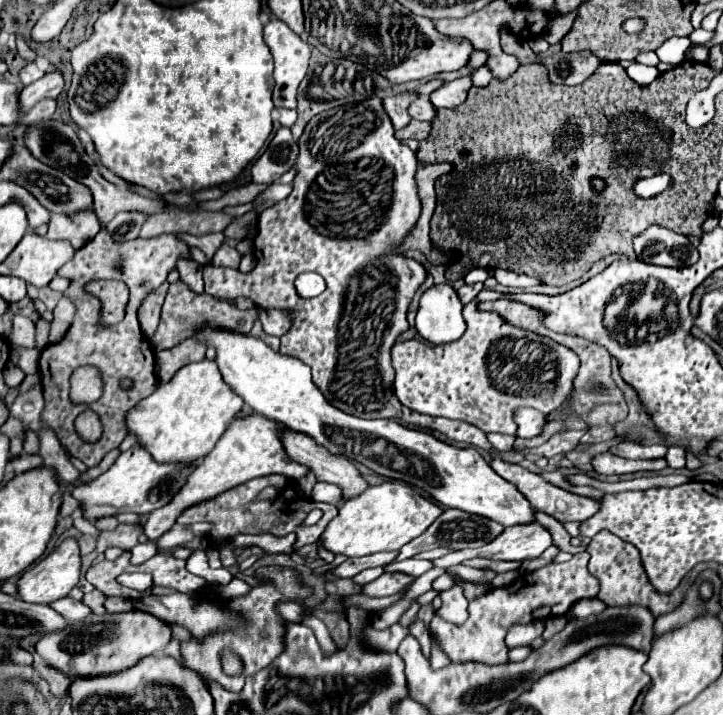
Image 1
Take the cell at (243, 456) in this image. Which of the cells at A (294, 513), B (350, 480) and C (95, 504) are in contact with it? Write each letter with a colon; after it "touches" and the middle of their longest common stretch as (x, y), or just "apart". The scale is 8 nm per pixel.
A: touches (234, 486)
B: touches (289, 454)
C: touches (177, 493)

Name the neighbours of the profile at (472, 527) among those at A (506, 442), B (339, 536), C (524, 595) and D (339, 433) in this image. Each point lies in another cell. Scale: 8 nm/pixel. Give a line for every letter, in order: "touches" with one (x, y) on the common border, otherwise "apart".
A: apart
B: touches (424, 530)
C: apart
D: touches (477, 514)

